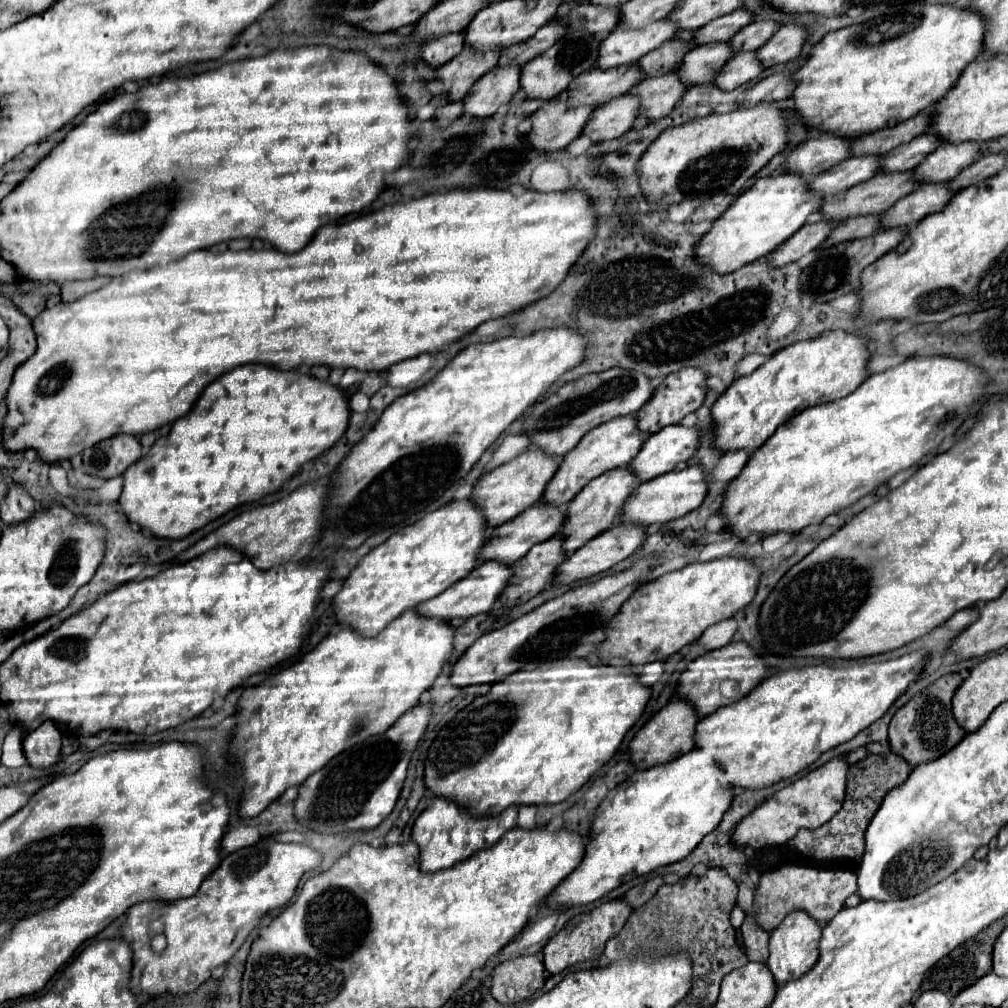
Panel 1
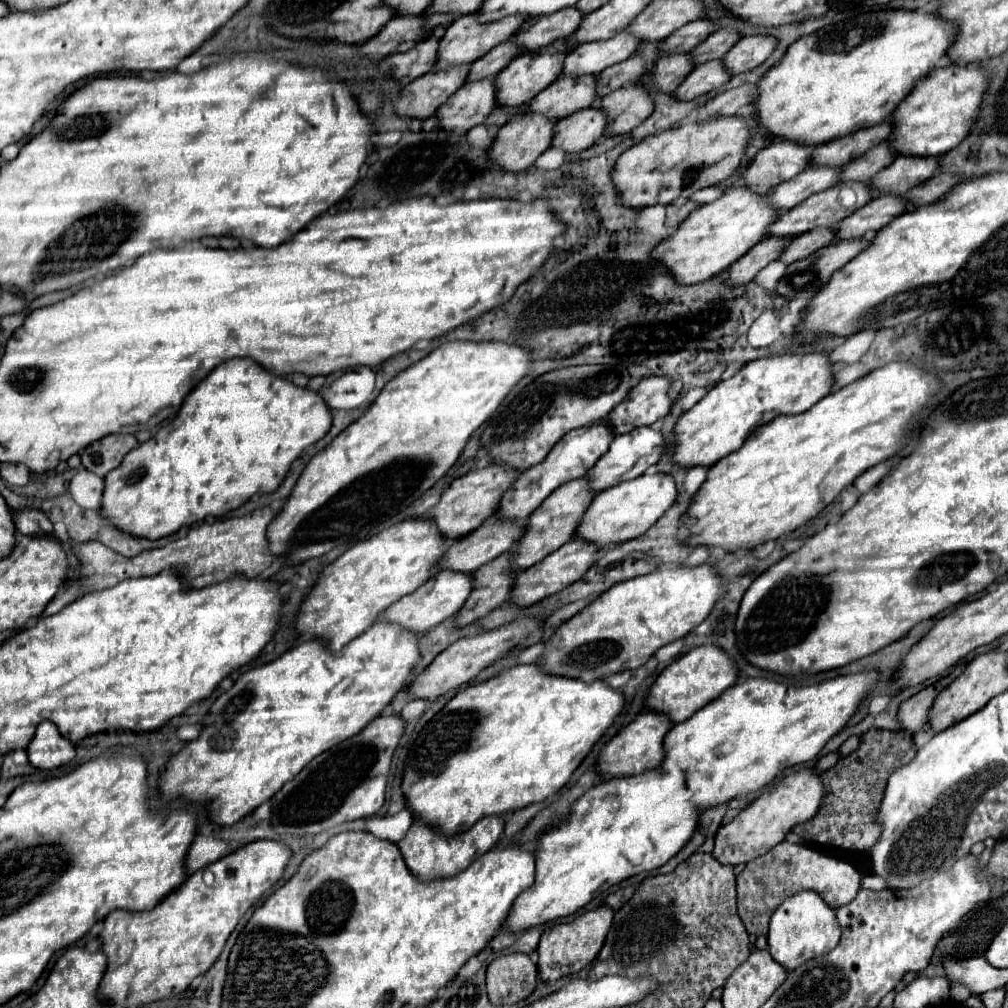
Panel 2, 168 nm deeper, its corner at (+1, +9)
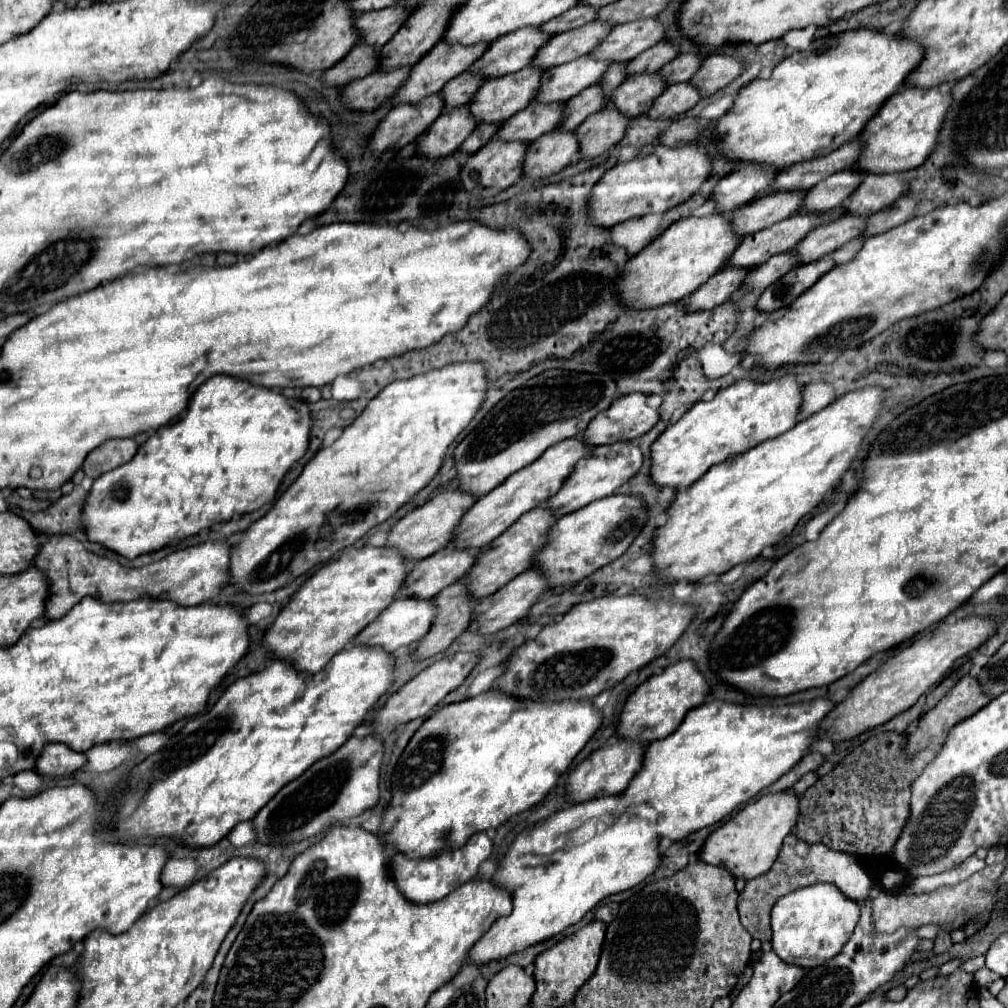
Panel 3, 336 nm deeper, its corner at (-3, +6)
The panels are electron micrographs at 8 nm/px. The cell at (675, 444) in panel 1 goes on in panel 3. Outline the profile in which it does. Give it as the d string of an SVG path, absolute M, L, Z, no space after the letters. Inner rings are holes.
M621 440L607 446L597 446L597 450L593 450L593 454L585 458L585 462L581 462L581 466L577 466L577 470L569 476L569 482L565 482L565 486L553 498L549 498L549 504L557 506L557 510L561 510L561 516L567 512L575 512L593 500L611 496L619 486L633 478L641 470L641 466L643 452L635 442Z

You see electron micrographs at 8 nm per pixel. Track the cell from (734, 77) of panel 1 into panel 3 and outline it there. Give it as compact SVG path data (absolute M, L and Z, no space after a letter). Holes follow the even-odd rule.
M693 82L671 84L665 94L661 94L661 100L657 100L657 104L653 104L647 114L651 118L677 118L691 110L701 98L703 96Z

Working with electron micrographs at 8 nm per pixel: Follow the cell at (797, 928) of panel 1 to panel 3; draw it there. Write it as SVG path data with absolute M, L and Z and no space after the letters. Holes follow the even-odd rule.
M833 884L799 888L777 900L771 911L772 949L785 964L813 968L841 952L853 934L859 904L845 898Z

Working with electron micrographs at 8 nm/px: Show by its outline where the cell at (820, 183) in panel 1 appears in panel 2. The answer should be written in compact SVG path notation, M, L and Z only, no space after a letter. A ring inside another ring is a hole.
M807 167L801 171L801 175L795 175L793 179L779 183L773 187L769 199L777 211L789 211L795 205L803 203L809 195L821 193L837 183L841 169L833 167Z

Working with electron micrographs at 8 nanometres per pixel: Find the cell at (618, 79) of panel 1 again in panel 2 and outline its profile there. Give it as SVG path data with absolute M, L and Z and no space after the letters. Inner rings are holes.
M583 75L577 79L559 77L545 91L533 97L527 111L549 115L549 119L563 119L565 115L573 115L573 111L581 111L593 105L597 91L595 85L595 75Z

